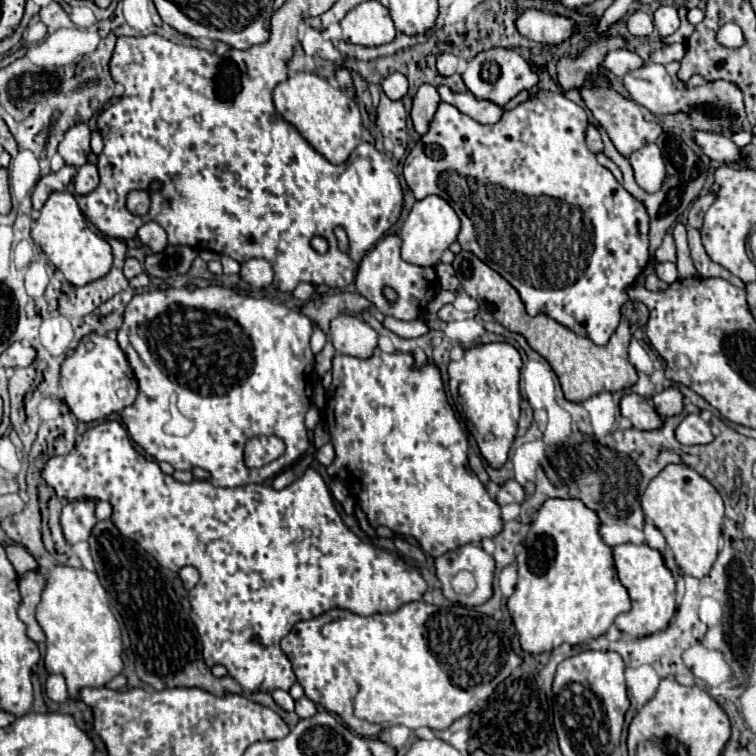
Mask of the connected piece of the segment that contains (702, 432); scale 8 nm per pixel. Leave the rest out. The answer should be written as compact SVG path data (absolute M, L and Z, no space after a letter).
M690 414L682 420L682 424L676 428L676 438L680 444L710 444L714 440L710 432L710 424L704 422L698 414Z

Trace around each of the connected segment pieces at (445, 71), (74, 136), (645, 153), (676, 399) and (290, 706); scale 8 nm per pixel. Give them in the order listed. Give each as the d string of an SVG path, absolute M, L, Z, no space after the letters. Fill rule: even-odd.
M440 54L438 60L436 60L436 70L444 78L456 74L456 70L458 70L458 58L454 54Z
M86 124L72 126L58 146L58 154L70 166L82 166L90 154L90 128Z
M646 144L644 148L636 150L630 156L630 164L634 168L636 182L642 190L646 190L646 192L660 190L664 176L666 176L666 168L664 168L664 160L662 160L662 154L656 148L656 144Z
M676 386L666 388L664 392L656 394L652 400L654 400L654 406L656 406L658 414L664 416L664 418L680 414L682 408L684 408L684 404L682 404L682 392Z
M274 690L274 692L272 692L272 698L274 698L274 702L276 702L282 710L286 710L286 712L292 712L292 710L294 710L294 700L292 700L292 696L290 696L288 692L284 692L284 690Z

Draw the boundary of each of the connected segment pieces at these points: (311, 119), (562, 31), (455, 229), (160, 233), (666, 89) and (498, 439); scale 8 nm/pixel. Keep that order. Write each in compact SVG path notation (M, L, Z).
M298 72L288 76L274 88L274 104L278 114L332 164L346 162L350 152L360 144L362 116L358 105L346 92L332 88L330 82L318 74Z
M524 10L516 20L516 30L538 44L560 46L572 34L576 34L576 22L558 14L548 14L542 10Z
M426 196L424 200L418 200L414 208L410 210L402 230L402 260L416 266L436 266L440 262L442 252L456 240L460 232L460 220L456 212L450 208L446 200L440 200L440 196Z
M146 222L140 230L138 230L138 238L144 246L148 246L152 252L162 252L168 246L166 240L166 232L164 228L160 228L156 222Z
M646 64L640 70L626 74L624 86L628 88L634 102L638 102L640 106L648 108L654 114L678 114L678 112L686 114L694 130L720 132L724 136L732 136L740 132L746 122L742 92L736 84L726 80L704 82L702 86L696 86L696 88L688 88L688 86L680 88L678 82L674 84L672 76L666 72L662 64Z
M506 342L474 346L464 352L462 360L450 362L448 366L448 386L450 392L454 392L452 396L460 398L462 420L468 432L474 436L480 454L492 468L504 466L508 450L516 436L520 416L520 368L522 360L518 350Z

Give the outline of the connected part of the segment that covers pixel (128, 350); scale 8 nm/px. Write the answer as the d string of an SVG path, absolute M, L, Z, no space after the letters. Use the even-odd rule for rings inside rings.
M170 286L166 290L148 290L148 292L142 292L142 294L134 294L134 298L128 302L128 306L124 310L122 328L118 330L118 344L120 344L122 352L126 354L126 360L128 360L130 368L132 368L132 374L134 374L134 378L138 382L136 402L120 412L122 422L124 422L130 438L146 454L156 458L156 462L168 462L176 470L192 470L196 466L208 470L212 474L212 484L214 486L234 488L234 486L244 486L244 484L252 484L252 482L262 484L262 482L270 480L278 472L282 472L288 466L292 466L294 462L298 462L300 456L304 456L306 450L310 448L310 438L308 438L308 430L306 430L306 424L304 424L304 416L306 416L306 412L310 408L310 402L312 402L312 376L314 376L314 354L310 350L312 330L314 330L312 320L308 316L304 316L302 312L290 310L284 304L266 297L260 298L260 300L248 298L248 296L242 296L236 290L224 288L224 286L206 286L206 288L194 288L194 290L190 290L188 286L182 286L182 288ZM172 392L178 392L178 404L182 406L182 412L194 420L194 430L188 436L184 436L184 438L166 434L162 430L162 426L170 420L170 410L168 408L170 408L170 394ZM262 434L274 434L274 436L282 438L284 444L286 444L286 452L284 452L284 456L280 456L278 460L274 460L274 462L270 462L270 464L266 464L262 468L248 468L244 464L244 444L250 438L262 436Z

